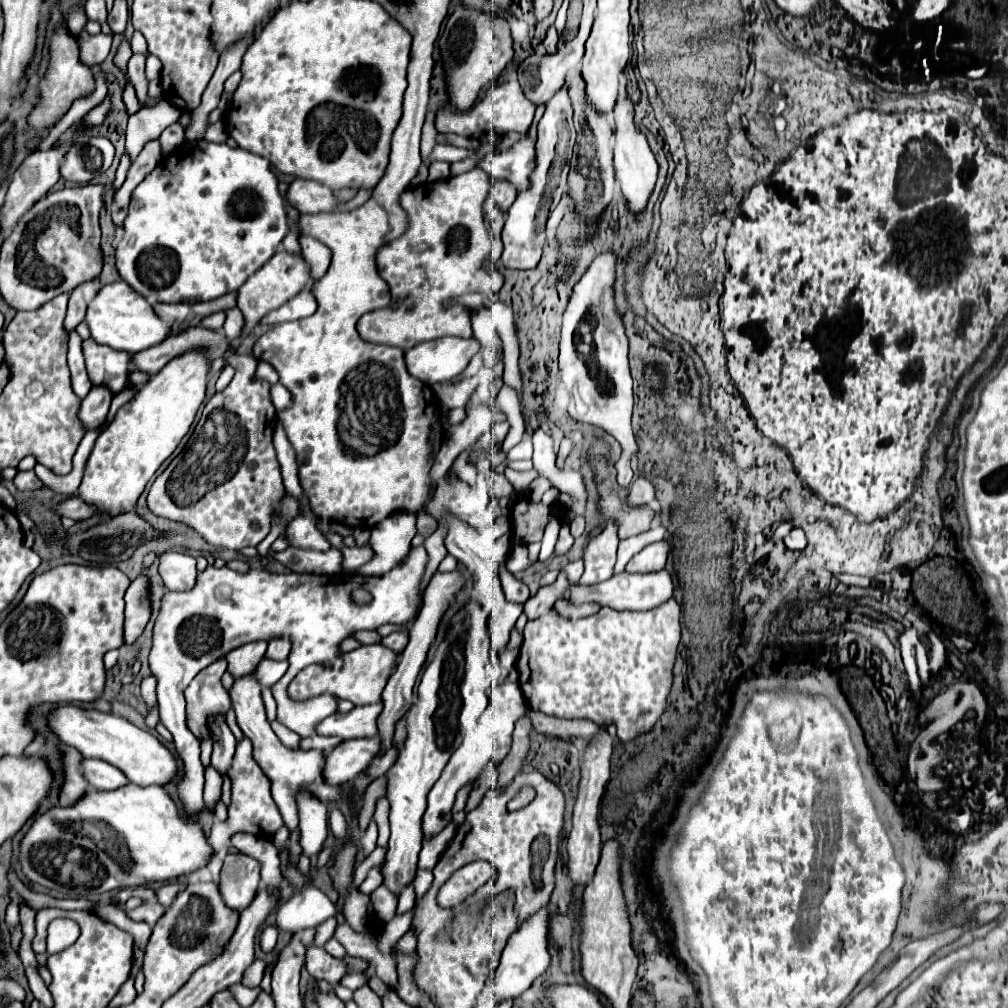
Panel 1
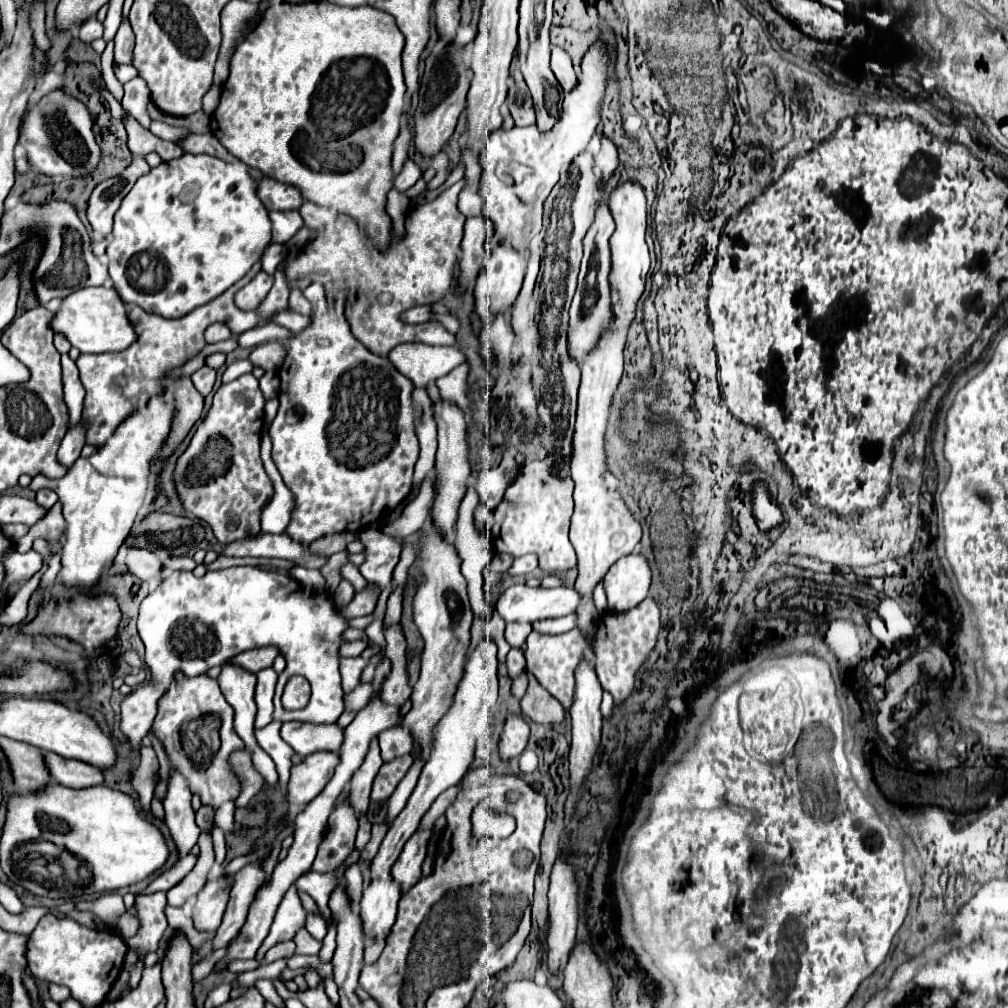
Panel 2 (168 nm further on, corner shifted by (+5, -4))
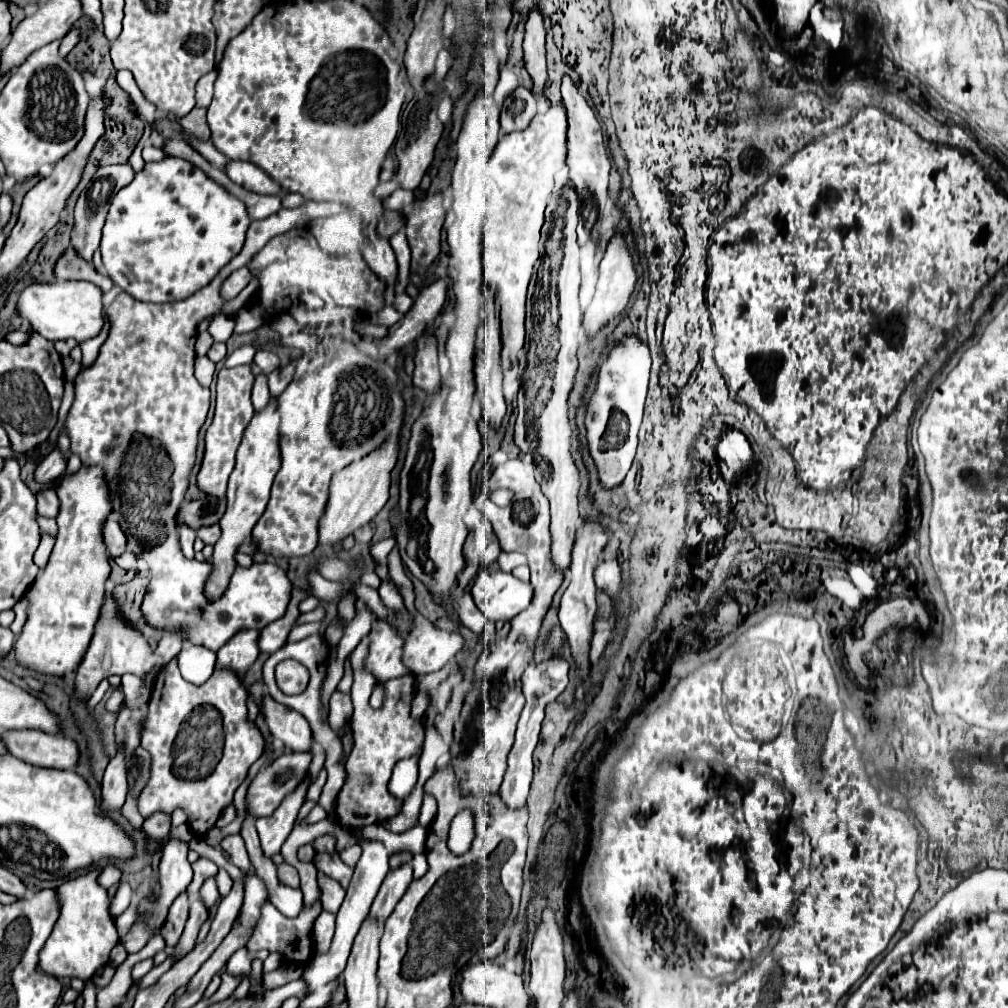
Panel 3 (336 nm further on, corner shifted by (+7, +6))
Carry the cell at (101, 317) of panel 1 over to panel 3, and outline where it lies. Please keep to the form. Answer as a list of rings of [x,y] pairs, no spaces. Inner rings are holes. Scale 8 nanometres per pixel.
[[[33,282],[17,298],[17,314],[31,324],[31,328],[43,338],[57,342],[75,338],[77,342],[97,336],[103,326],[103,304],[101,290],[91,282]]]

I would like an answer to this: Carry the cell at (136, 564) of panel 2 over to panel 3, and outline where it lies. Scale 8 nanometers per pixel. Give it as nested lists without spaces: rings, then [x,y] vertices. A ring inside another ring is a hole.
[[[107,516],[105,524],[103,524],[103,542],[107,546],[107,554],[109,556],[119,556],[127,550],[127,544],[125,544],[125,534],[121,532],[119,524]]]

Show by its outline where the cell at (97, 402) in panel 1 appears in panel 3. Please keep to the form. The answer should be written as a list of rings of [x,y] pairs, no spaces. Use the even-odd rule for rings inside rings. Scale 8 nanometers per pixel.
[[[55,448],[43,462],[37,464],[35,470],[35,482],[39,484],[51,484],[53,480],[57,480],[57,476],[63,476],[67,462],[63,460],[61,452]]]

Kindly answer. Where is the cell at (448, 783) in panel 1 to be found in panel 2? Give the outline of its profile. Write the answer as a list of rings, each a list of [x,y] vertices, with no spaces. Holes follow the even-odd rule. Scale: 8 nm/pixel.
[[[417,830],[405,844],[401,856],[393,864],[393,874],[403,882],[403,886],[411,888],[419,878],[421,878],[421,864],[425,860],[425,850],[427,842],[431,838],[433,830]]]

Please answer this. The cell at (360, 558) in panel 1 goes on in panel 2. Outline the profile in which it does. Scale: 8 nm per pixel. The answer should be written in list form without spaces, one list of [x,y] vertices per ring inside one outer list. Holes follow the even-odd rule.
[[[377,528],[361,532],[359,540],[365,546],[365,562],[359,566],[359,572],[367,582],[375,582],[385,588],[399,562],[401,544]]]

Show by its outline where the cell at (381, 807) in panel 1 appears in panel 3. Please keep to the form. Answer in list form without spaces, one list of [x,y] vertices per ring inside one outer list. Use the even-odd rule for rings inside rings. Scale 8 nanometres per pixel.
[[[355,844],[355,846],[351,846],[351,848],[347,848],[347,850],[343,850],[341,854],[341,860],[347,864],[347,866],[355,866],[357,864],[357,860],[359,860],[359,856],[361,856],[361,846],[359,844]]]

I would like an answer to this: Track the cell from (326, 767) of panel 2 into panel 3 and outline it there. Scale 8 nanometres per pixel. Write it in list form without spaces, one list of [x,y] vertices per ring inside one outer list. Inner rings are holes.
[[[283,754],[271,764],[263,766],[251,780],[245,796],[247,812],[255,818],[271,816],[281,800],[307,776],[311,754]]]

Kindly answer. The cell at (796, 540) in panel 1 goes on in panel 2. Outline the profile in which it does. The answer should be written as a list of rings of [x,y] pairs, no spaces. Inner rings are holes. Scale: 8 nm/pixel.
[[[755,484],[753,488],[753,514],[761,532],[769,532],[783,524],[783,512],[779,510],[779,506],[771,504],[765,484]]]

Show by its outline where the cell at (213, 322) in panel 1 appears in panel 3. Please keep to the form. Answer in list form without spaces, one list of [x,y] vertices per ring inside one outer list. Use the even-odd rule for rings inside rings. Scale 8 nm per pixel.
[[[215,316],[215,320],[209,326],[209,334],[215,342],[227,342],[227,338],[233,334],[233,318],[231,316]]]

